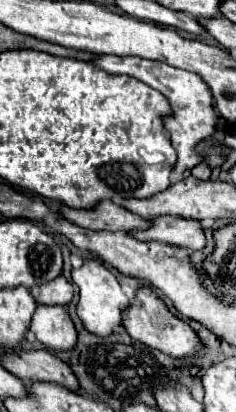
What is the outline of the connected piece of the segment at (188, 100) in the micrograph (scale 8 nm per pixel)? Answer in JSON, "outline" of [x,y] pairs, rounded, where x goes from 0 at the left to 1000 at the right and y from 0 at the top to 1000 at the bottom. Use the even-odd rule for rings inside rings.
{"outline":[[[415,136],[398,146],[398,155],[424,160],[432,170],[466,175],[466,180],[534,180],[534,184],[559,184],[576,194],[602,194],[610,204],[627,204],[636,214],[686,223],[712,238],[737,277],[703,286],[703,316],[720,325],[729,354],[754,369],[754,393],[746,393],[746,408],[729,417],[729,442],[746,442],[746,427],[763,432],[763,422],[780,413],[805,413],[805,408],[839,403],[847,393],[864,393],[864,374],[831,369],[831,354],[915,325],[932,282],[924,282],[924,272],[907,262],[890,214],[873,209],[873,199],[856,199],[856,189],[839,189],[839,180],[797,175],[797,170],[754,170],[754,165],[729,165],[729,160],[686,155],[686,150],[644,150],[644,146],[559,141],[559,136],[551,141]]]}

